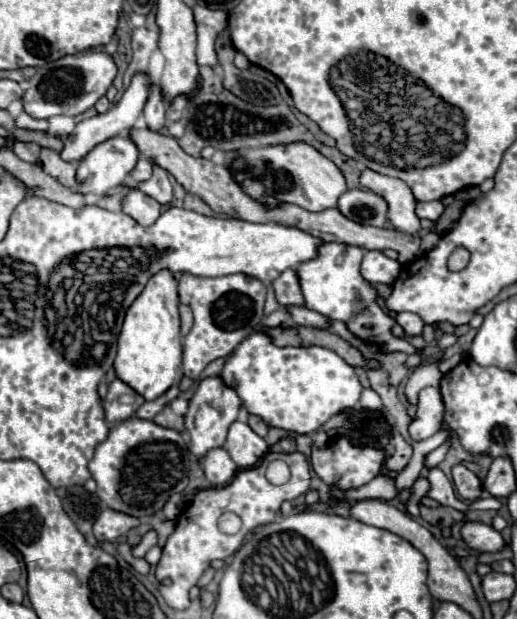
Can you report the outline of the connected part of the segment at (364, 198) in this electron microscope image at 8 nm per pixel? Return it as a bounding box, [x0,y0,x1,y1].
[337,189,387,227]

